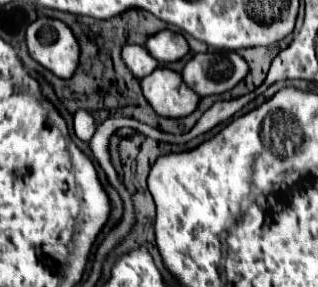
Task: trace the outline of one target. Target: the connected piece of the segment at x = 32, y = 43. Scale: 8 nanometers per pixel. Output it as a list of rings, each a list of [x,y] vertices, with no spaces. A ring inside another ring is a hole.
[[[37,17],[25,33],[29,55],[61,79],[69,79],[77,69],[79,43],[71,29],[49,17]]]

